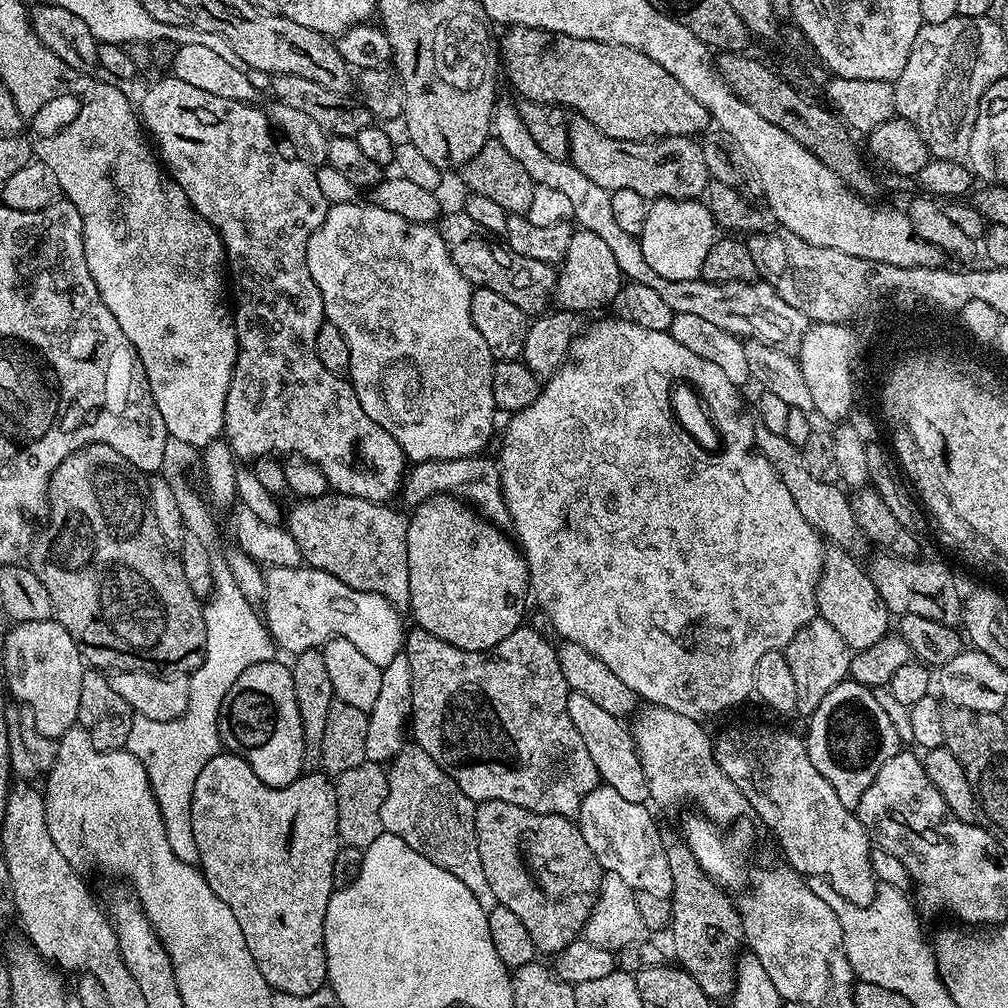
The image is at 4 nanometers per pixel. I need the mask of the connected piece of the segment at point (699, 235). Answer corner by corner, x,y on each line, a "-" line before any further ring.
699,199
653,200
648,206
646,226
642,226
638,239
642,246
642,254
646,257
646,266
650,266
654,274
662,274
662,278
670,278
674,282
694,280
700,276
702,262
706,262
706,254
710,254
713,244
718,239
718,225
710,214
707,203

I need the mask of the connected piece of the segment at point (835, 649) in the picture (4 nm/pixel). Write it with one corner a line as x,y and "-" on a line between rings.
817,618
802,626
802,630
794,634
783,653
786,662
790,662
790,674
794,674
794,687
798,697
796,712
804,715
804,718
812,717
814,710
822,706
822,698
826,698
826,694
830,694
834,686
849,679
852,652
846,642
842,642
838,630
834,630
834,626
830,626
830,622
825,620

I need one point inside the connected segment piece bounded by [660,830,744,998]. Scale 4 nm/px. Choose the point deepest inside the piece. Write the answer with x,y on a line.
706,929

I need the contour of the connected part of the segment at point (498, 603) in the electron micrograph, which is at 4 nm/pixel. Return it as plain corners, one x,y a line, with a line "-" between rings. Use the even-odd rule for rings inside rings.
447,494
431,496
429,500
415,505
414,511
408,516
408,533
406,534
406,548
408,550
408,565
410,566
410,598
407,607
412,608
412,616
415,623
422,630
434,634
434,638
442,638
442,642
450,642
462,650
471,652
485,652
488,648
498,646
502,638
509,634
514,634
514,630
525,623
524,607
527,606
530,589
528,586
528,564
524,561
524,554
514,543
513,537
504,532
499,532
497,525
493,521
483,517
475,508
469,506
465,501

